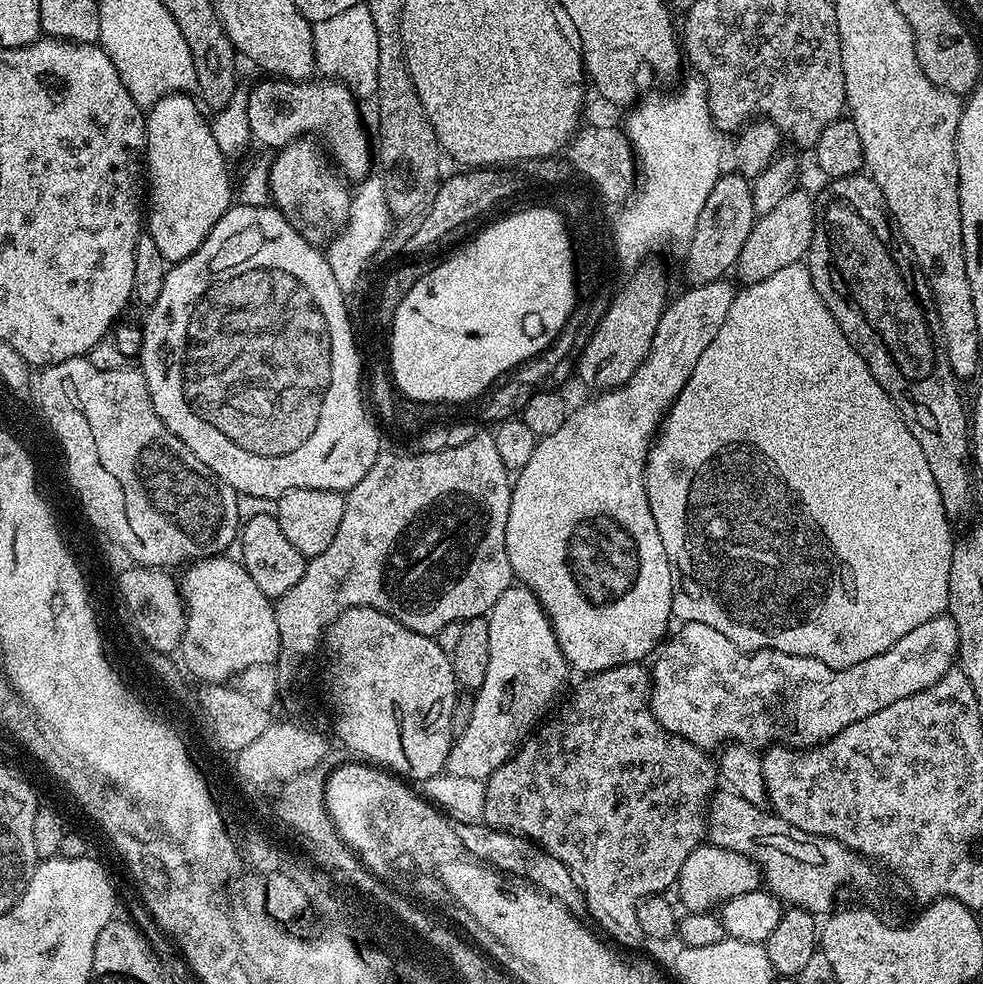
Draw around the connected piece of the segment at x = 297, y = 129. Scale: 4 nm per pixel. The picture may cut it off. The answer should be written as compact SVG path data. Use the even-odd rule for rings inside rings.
M272 82L276 84L251 85L248 98L250 130L252 139L258 145L265 144L271 150L279 150L293 140L311 137L311 132L324 136L328 143L327 151L332 151L331 159L340 163L339 171L349 181L363 181L368 167L374 164L374 152L368 149L368 136L360 125L356 113L358 100L347 85L341 82Z

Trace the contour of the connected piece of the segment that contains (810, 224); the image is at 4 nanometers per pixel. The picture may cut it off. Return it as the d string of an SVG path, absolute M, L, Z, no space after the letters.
M803 190L791 192L774 206L774 210L763 213L750 230L742 254L738 254L734 272L740 275L741 285L757 284L770 278L770 274L778 274L778 270L786 270L786 266L801 263L812 246L817 215L817 205L812 205L811 198Z

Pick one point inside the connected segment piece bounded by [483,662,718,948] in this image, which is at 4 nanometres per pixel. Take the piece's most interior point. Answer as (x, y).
(620, 801)

